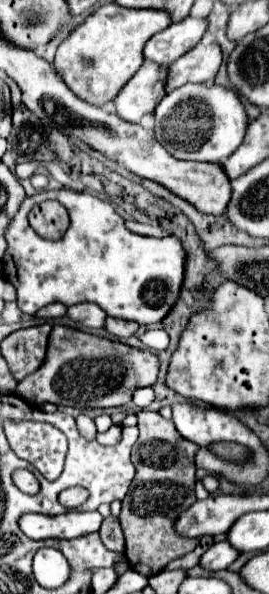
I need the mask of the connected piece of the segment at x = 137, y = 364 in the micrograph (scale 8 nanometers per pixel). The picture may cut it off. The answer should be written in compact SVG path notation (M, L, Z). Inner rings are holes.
M54 325L48 339L48 353L36 373L30 373L16 387L16 395L30 405L66 405L76 409L120 407L132 401L134 389L156 383L160 371L158 357L152 351L128 347L120 341L82 333L72 327Z

